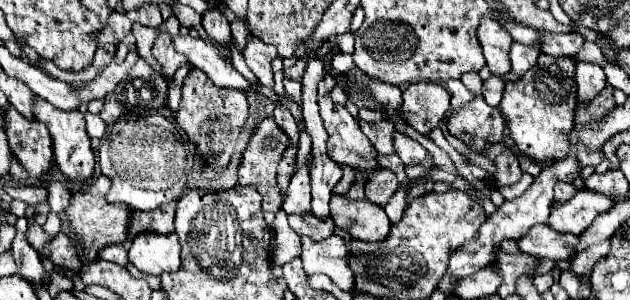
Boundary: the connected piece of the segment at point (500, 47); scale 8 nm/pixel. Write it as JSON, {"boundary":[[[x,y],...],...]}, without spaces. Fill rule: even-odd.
{"boundary":[[[484,16],[478,26],[478,42],[482,46],[486,64],[492,74],[504,76],[510,72],[510,60],[508,60],[508,50],[510,50],[510,36],[508,32],[502,32],[502,26],[490,18]]]}

